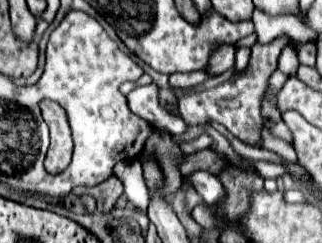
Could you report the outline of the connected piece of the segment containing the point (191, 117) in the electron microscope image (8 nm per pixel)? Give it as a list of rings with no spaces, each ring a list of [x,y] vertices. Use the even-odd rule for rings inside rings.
[[[279,37],[267,45],[253,45],[251,47],[251,59],[247,69],[237,73],[224,84],[213,89],[205,90],[203,93],[195,93],[189,97],[183,97],[179,101],[179,109],[183,117],[189,123],[205,123],[209,119],[219,121],[225,125],[237,139],[241,139],[247,145],[257,145],[261,141],[261,129],[263,129],[263,115],[261,115],[261,101],[267,93],[269,77],[277,69],[277,59],[281,53],[281,47],[291,43],[287,37]]]

